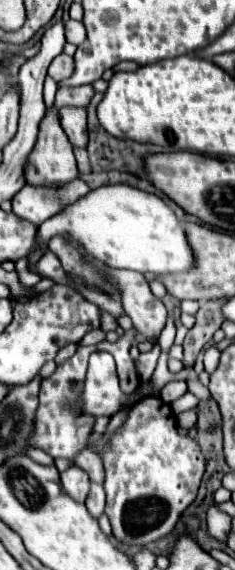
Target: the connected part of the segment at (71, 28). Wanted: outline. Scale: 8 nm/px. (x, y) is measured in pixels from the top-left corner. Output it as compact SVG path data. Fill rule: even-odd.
M68 19L68 21L64 23L64 29L66 29L66 41L68 41L68 43L80 45L80 43L86 39L86 29L84 29L82 21Z

